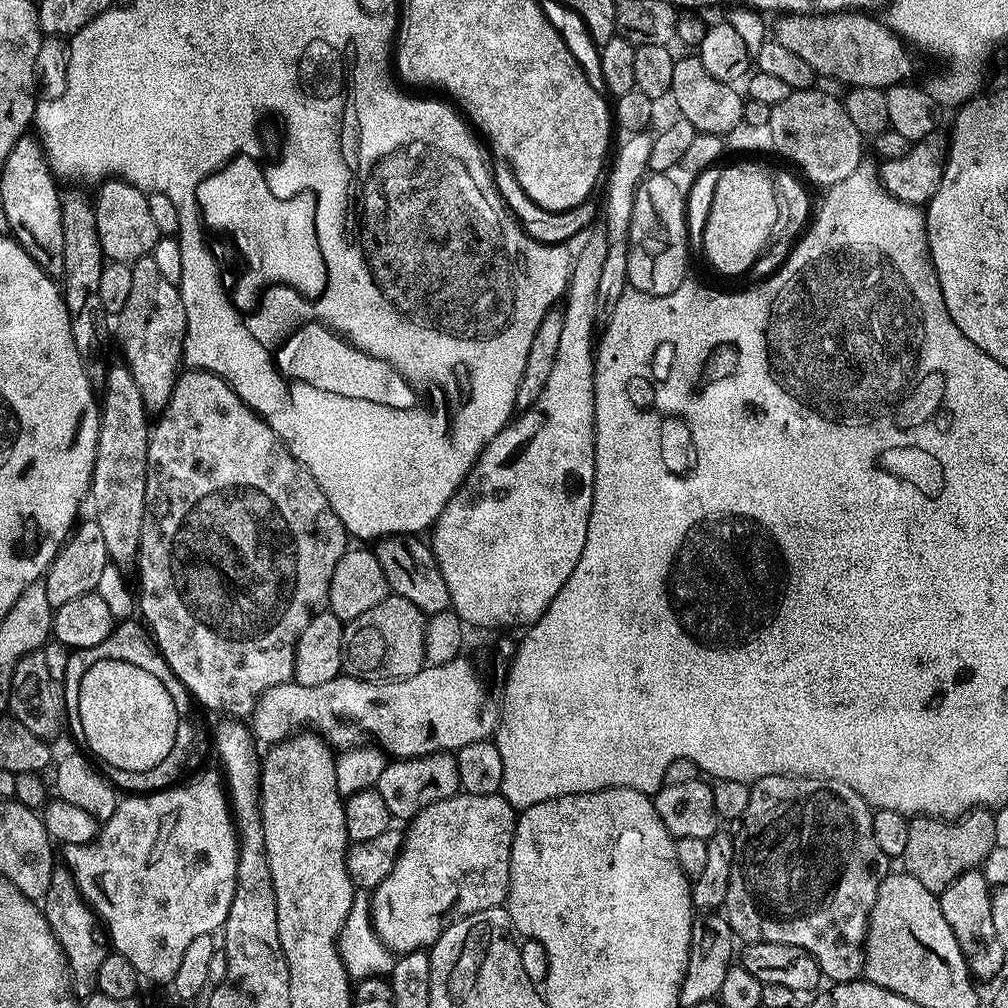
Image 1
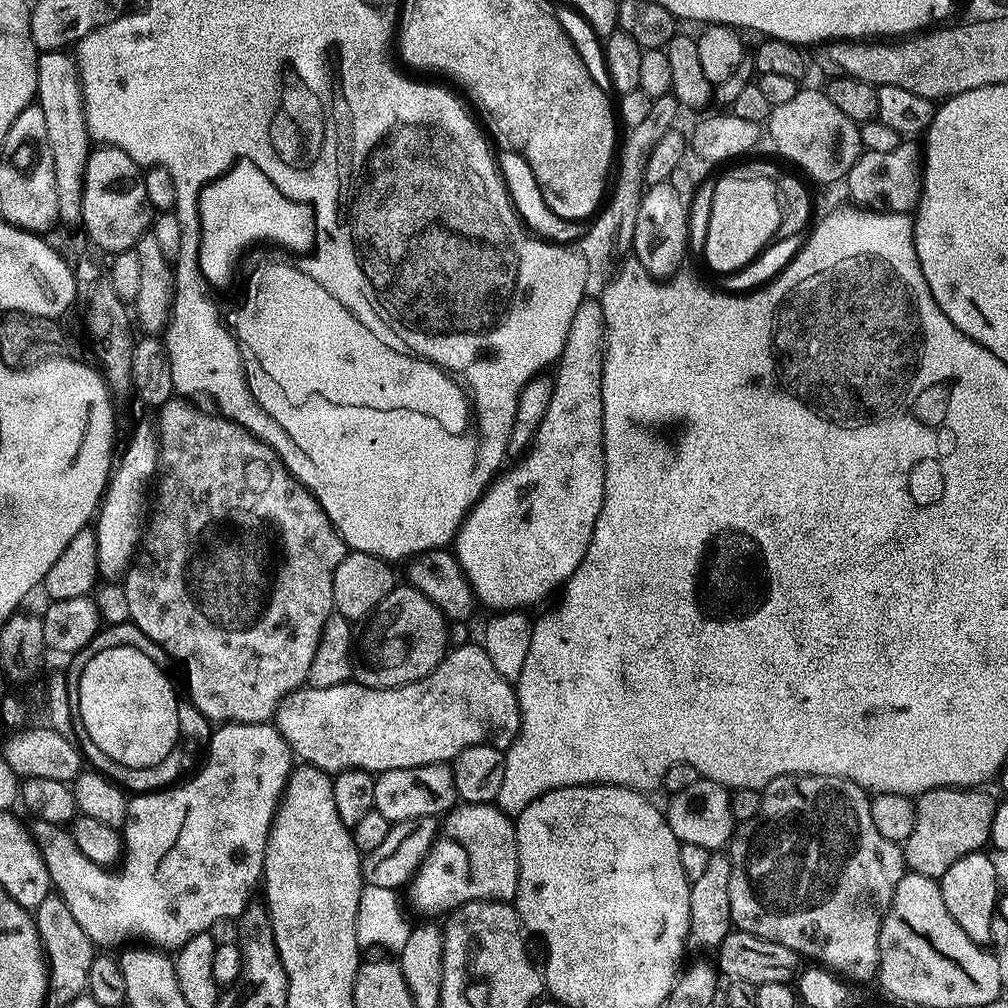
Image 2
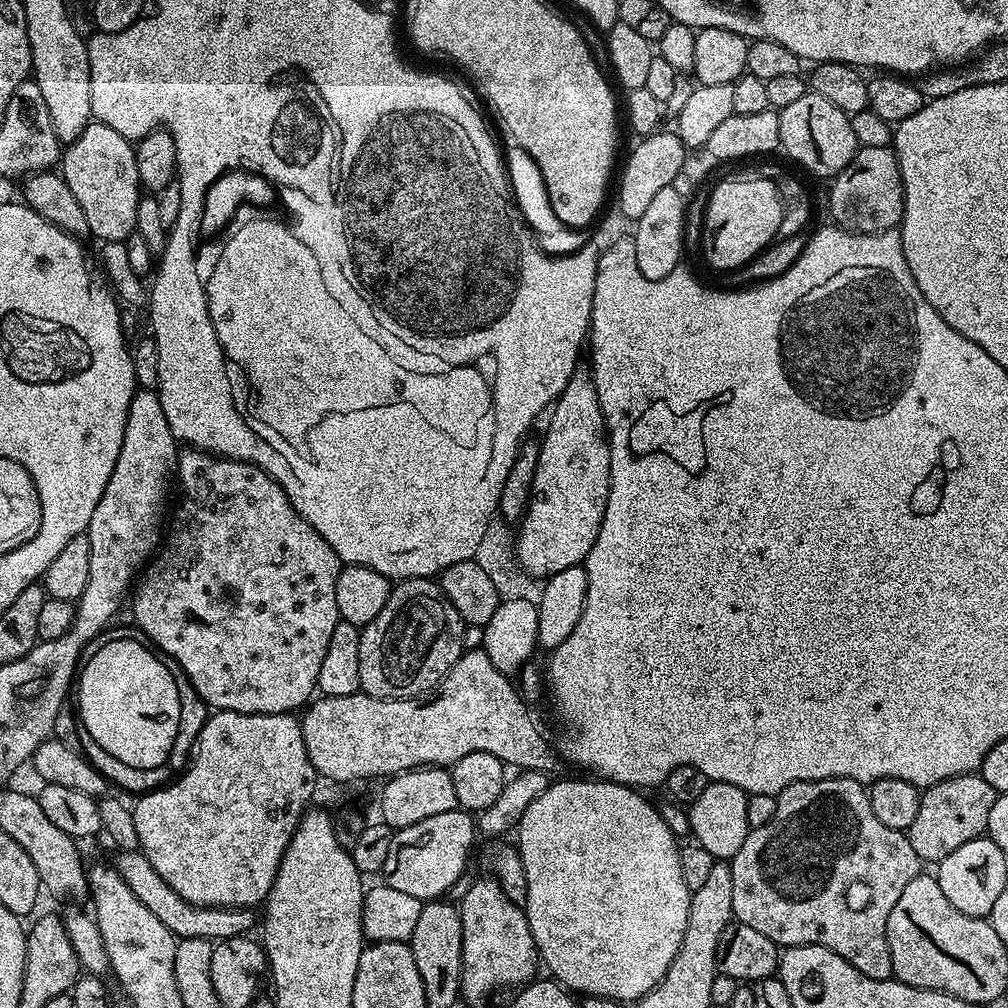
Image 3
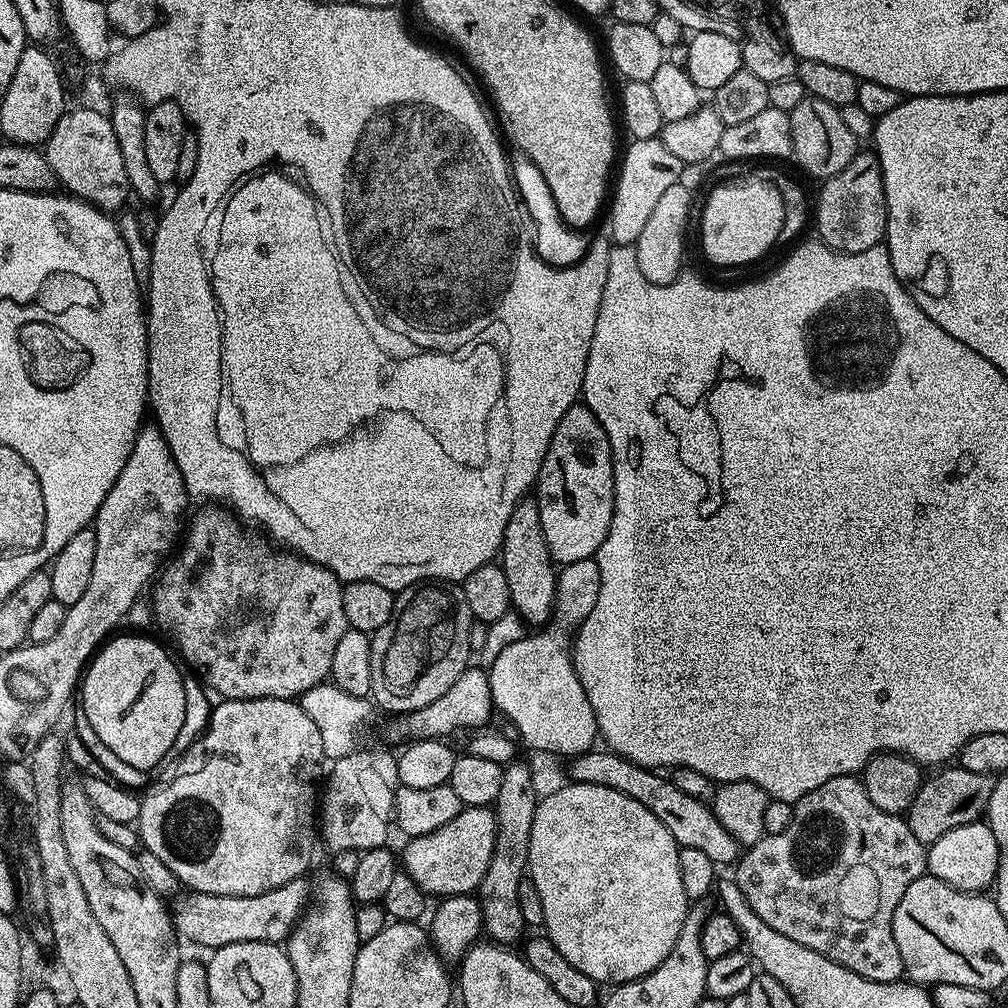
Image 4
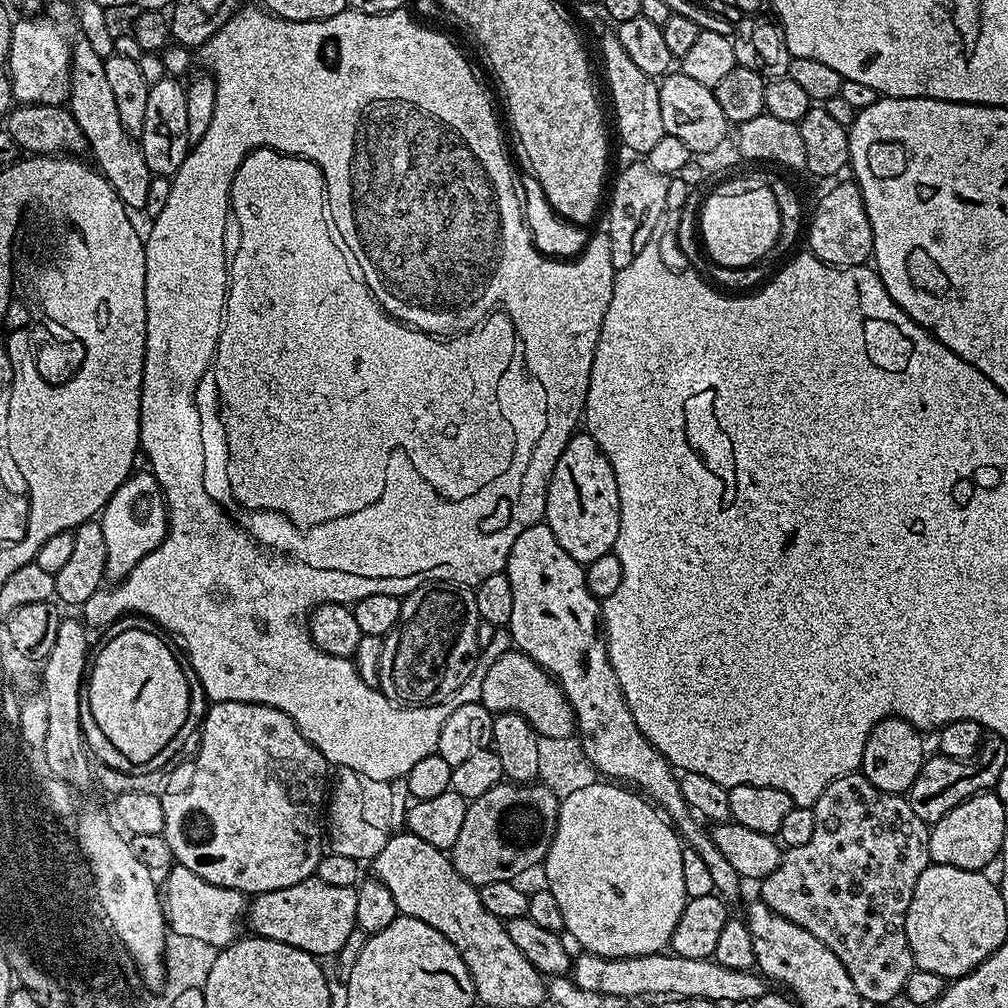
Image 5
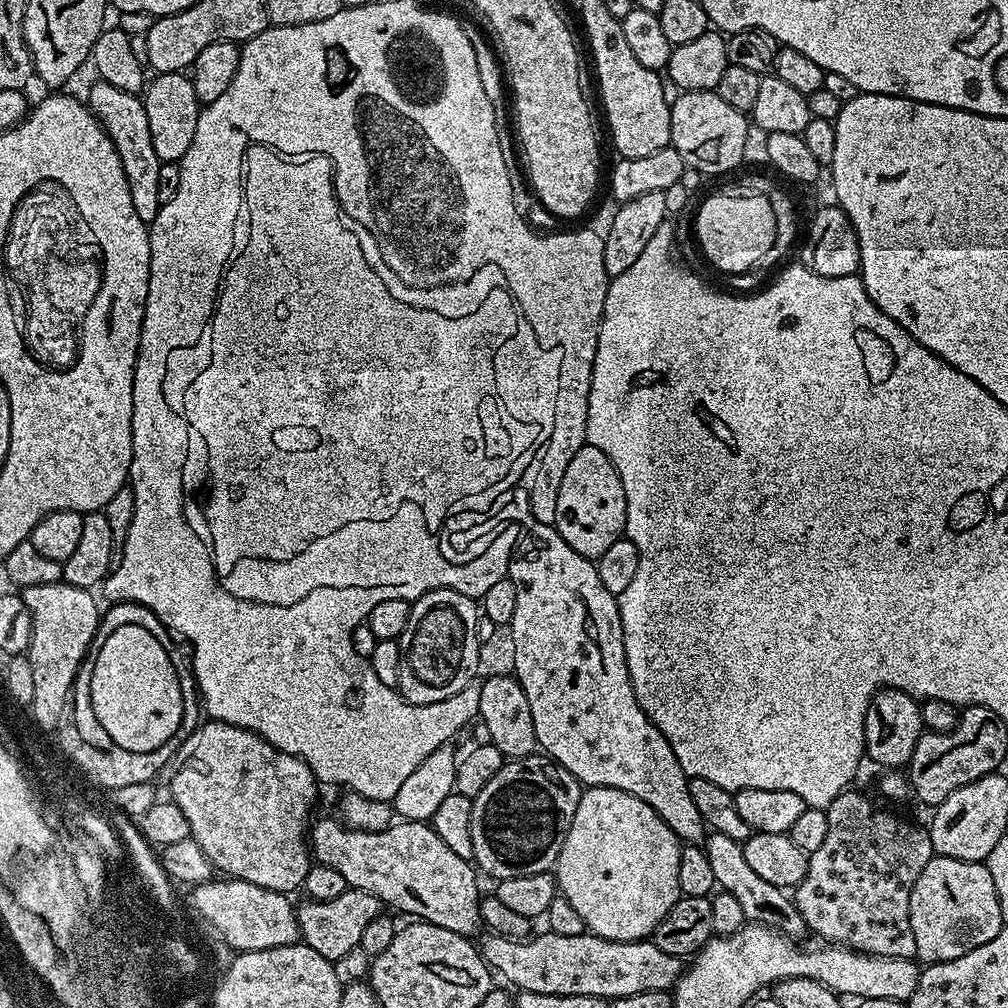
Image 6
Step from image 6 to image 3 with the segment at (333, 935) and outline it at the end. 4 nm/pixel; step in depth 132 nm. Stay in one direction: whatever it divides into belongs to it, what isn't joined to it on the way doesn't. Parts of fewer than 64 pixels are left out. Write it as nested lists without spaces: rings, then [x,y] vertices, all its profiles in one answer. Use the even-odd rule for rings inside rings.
[[[121,851],[117,860],[114,860],[114,867],[134,896],[154,914],[156,918],[172,934],[179,939],[186,937],[206,937],[213,941],[228,940],[232,936],[242,936],[251,933],[252,927],[257,927],[258,916],[251,907],[243,908],[207,908],[205,906],[194,906],[186,901],[154,870],[149,860],[145,858],[143,851],[135,852]]]

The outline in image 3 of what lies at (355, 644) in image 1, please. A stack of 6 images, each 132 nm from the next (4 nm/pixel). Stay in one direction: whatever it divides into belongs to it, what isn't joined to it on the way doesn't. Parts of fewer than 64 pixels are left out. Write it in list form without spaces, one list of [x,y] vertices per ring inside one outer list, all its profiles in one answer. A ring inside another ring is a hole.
[[[432,578],[399,581],[382,614],[360,629],[360,691],[383,700],[410,700],[431,693],[464,653],[465,622]]]

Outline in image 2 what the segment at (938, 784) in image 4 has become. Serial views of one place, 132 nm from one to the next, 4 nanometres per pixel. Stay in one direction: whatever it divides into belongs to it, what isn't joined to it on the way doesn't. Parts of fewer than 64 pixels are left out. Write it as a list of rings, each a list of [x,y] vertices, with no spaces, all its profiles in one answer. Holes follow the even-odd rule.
[[[931,788],[929,792],[922,792],[915,797],[914,831],[910,833],[910,838],[906,838],[902,845],[907,871],[938,878],[942,874],[946,874],[946,870],[950,870],[950,866],[954,866],[954,862],[958,862],[958,858],[966,858],[966,854],[981,851],[991,841],[991,824],[994,822],[998,800],[984,791],[988,790]]]

